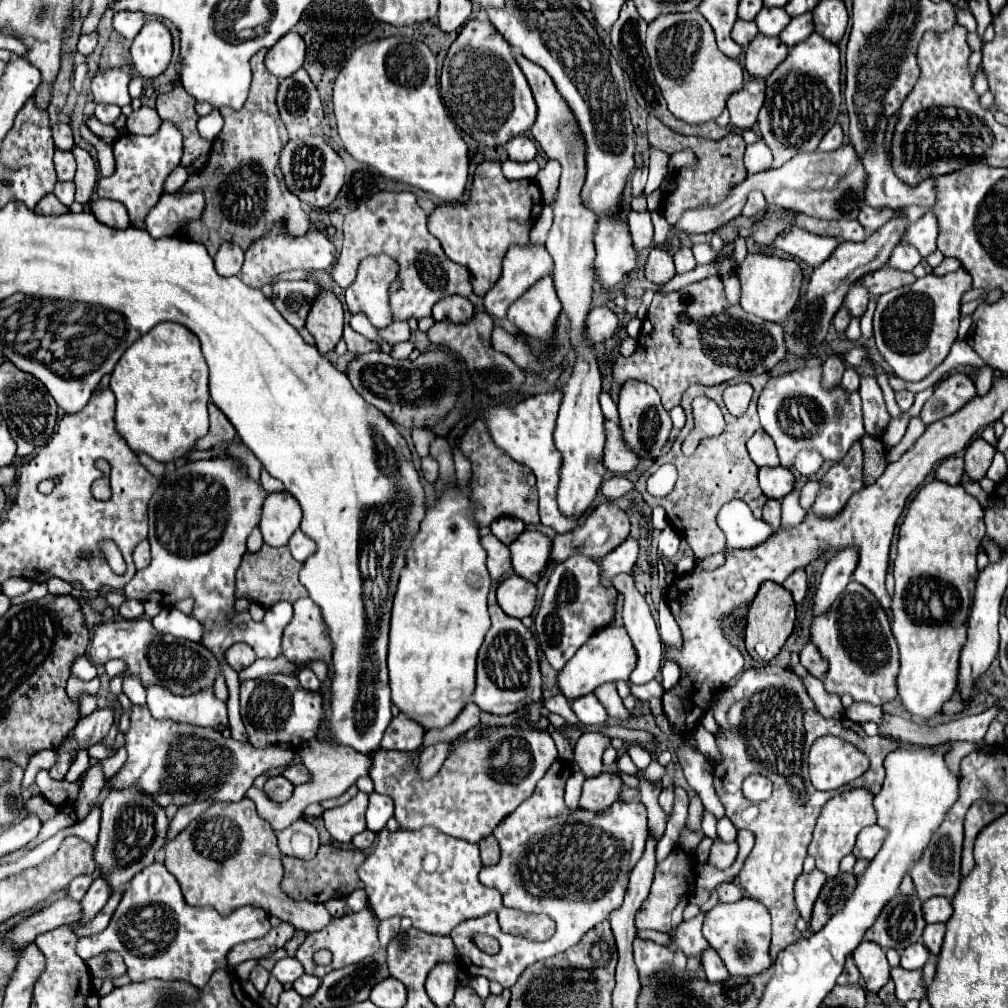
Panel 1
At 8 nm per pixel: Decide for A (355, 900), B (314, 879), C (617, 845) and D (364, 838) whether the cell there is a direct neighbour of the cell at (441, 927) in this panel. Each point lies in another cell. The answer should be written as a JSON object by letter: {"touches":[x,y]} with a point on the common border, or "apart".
{"A":{"touches":[367,897]},"B":{"touches":[358,868]},"C":{"touches":[489,887]},"D":{"touches":[373,844]}}

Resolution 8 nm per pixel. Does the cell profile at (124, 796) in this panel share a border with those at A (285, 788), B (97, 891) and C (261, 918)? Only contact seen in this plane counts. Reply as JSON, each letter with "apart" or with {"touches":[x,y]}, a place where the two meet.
{"A":"apart","B":{"touches":[107,883]},"C":{"touches":[139,871]}}

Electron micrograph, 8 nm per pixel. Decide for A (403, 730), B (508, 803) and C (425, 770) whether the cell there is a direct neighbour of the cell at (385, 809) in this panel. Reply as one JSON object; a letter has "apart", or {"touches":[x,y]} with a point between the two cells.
{"A":"apart","B":{"touches":[390,797]},"C":"apart"}

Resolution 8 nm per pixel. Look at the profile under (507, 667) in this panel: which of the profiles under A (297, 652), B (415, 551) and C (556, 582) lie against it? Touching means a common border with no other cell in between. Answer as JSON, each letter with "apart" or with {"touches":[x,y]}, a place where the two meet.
{"A":"apart","B":{"touches":[478,650]},"C":{"touches":[536,641]}}

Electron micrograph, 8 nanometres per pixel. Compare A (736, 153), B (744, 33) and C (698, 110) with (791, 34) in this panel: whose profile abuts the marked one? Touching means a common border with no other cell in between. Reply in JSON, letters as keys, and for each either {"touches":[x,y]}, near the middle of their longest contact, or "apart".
{"A":"apart","B":"apart","C":"apart"}

